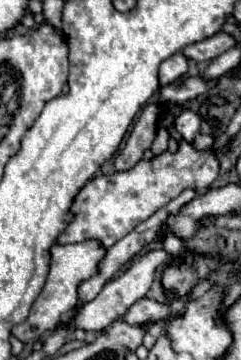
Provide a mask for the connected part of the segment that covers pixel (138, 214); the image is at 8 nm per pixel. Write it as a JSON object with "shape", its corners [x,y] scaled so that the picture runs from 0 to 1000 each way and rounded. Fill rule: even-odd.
{"shape":[[[743,392],[726,425],[676,419],[627,442],[585,442],[527,475],[419,486],[378,497],[320,542],[303,564],[311,608],[286,619],[245,675],[328,675],[353,664],[411,664],[436,686],[461,686],[577,619],[610,614],[643,586],[685,575],[710,553],[743,547],[768,525],[851,531],[909,486],[909,442],[884,414],[817,419],[801,397]]]}

